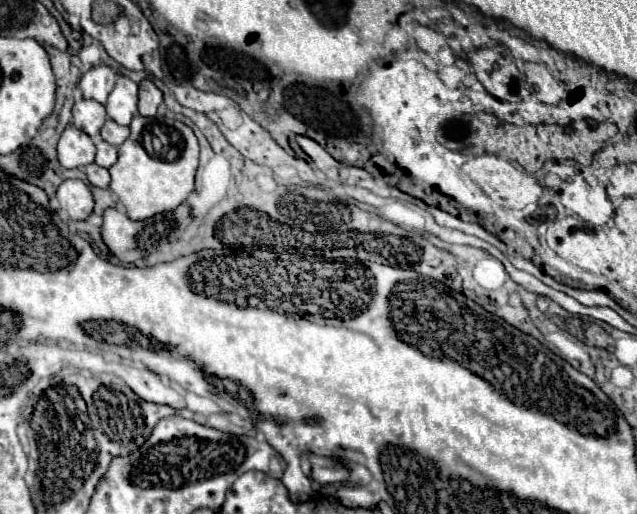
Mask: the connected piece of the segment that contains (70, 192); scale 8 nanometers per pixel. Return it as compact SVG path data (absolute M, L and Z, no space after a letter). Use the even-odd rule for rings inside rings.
M81 179L63 181L57 189L57 199L61 203L61 209L65 209L71 219L87 219L95 207L93 193Z

